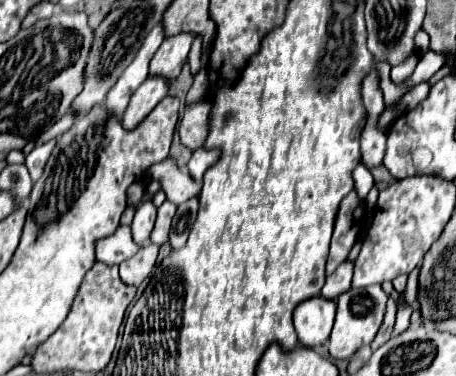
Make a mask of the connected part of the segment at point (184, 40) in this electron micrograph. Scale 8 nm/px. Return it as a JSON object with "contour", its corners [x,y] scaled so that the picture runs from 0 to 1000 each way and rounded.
{"contour":[[[393,90],[379,101],[362,101],[357,117],[349,122],[344,144],[331,160],[327,202],[353,202],[371,218],[384,213],[410,160],[419,112],[423,112],[419,90]]]}

